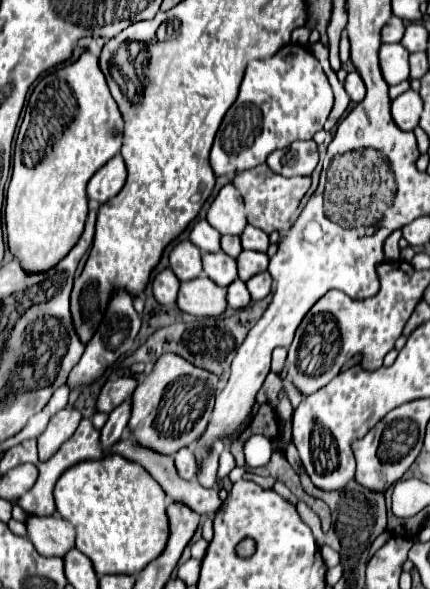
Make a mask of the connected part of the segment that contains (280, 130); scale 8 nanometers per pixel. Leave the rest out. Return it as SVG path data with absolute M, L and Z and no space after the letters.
M290 43L290 45L284 45L270 59L250 61L240 85L238 99L224 115L224 121L216 133L216 139L210 151L210 165L214 175L222 177L222 175L232 175L236 171L252 169L264 163L274 149L284 149L296 139L312 139L314 133L324 129L324 121L328 119L332 105L334 105L334 95L332 95L328 77L320 69L320 63L316 61L316 57L312 57L312 53L308 53L304 45Z

